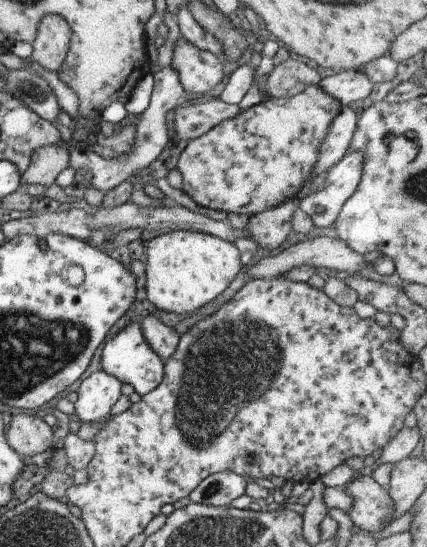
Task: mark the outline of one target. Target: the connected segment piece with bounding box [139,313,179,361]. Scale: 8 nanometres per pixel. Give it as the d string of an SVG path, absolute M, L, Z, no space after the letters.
M150 313L139 319L139 328L147 346L162 360L169 358L178 343L176 332Z

